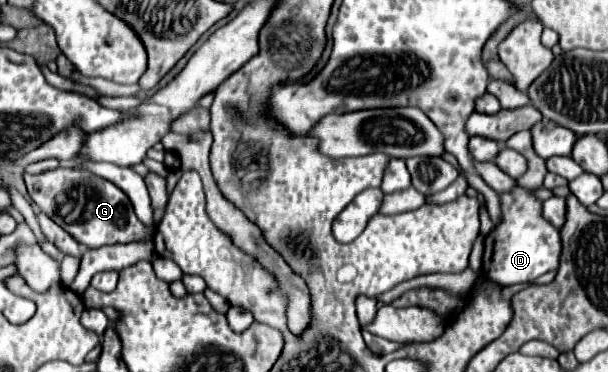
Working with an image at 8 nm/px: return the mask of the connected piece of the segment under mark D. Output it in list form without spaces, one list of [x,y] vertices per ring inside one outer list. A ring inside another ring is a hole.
[[[513,188],[513,192],[499,194],[501,204],[501,222],[485,236],[485,254],[483,254],[483,278],[497,286],[513,286],[521,282],[533,282],[547,270],[559,268],[561,254],[561,236],[541,216],[541,200],[529,196],[529,188]]]

